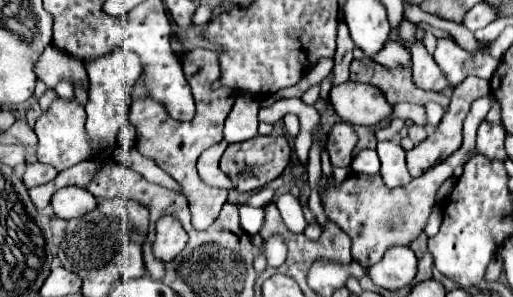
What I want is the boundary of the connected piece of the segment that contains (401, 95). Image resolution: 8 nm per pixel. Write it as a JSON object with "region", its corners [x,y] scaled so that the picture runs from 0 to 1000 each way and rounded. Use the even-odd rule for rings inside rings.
{"region":[[[708,192],[686,205],[682,269],[735,290],[762,357],[774,343],[801,343],[801,350],[821,350],[821,357],[828,357],[832,343],[856,343],[864,364],[875,357],[871,316],[832,310],[825,296],[813,296],[801,269],[801,229],[756,232],[717,192]]]}

